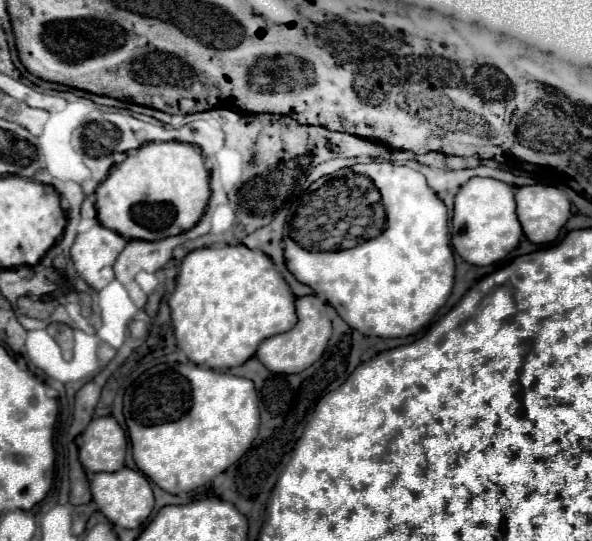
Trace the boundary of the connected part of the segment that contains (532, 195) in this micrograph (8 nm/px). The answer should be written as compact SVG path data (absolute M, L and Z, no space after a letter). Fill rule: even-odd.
M520 186L516 204L524 234L534 244L552 244L570 218L570 200L556 186Z

